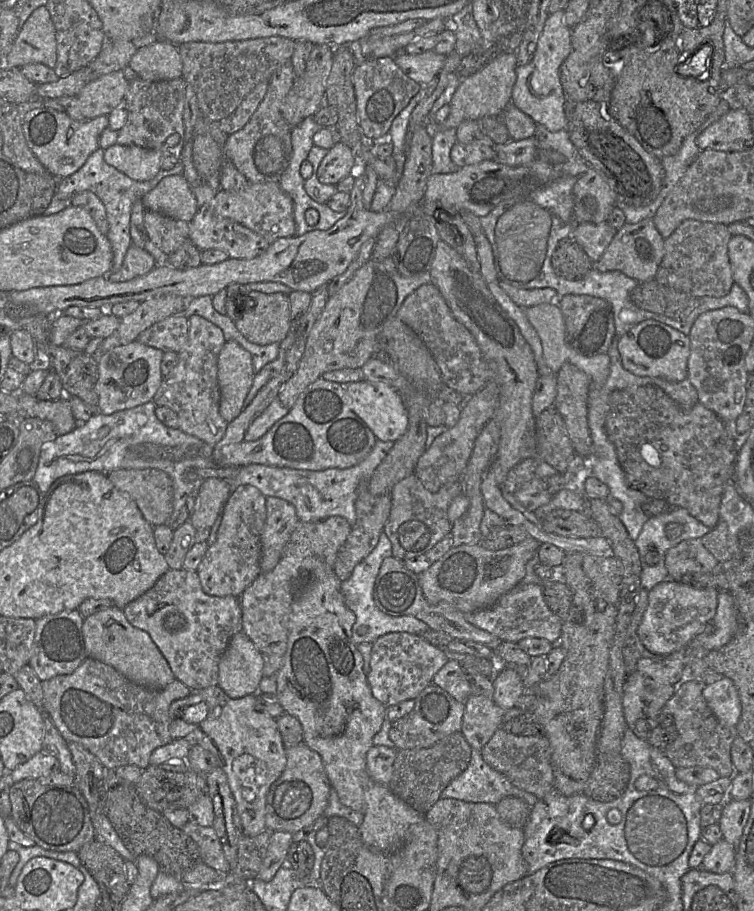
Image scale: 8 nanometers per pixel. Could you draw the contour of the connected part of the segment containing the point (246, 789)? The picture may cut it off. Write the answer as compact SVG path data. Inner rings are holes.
M218 685L193 690L207 704L206 717L196 725L190 740L210 751L224 770L236 802L243 834L256 836L266 828L266 802L271 785L281 776L286 764L286 747L277 720L255 710L257 694L231 698Z

